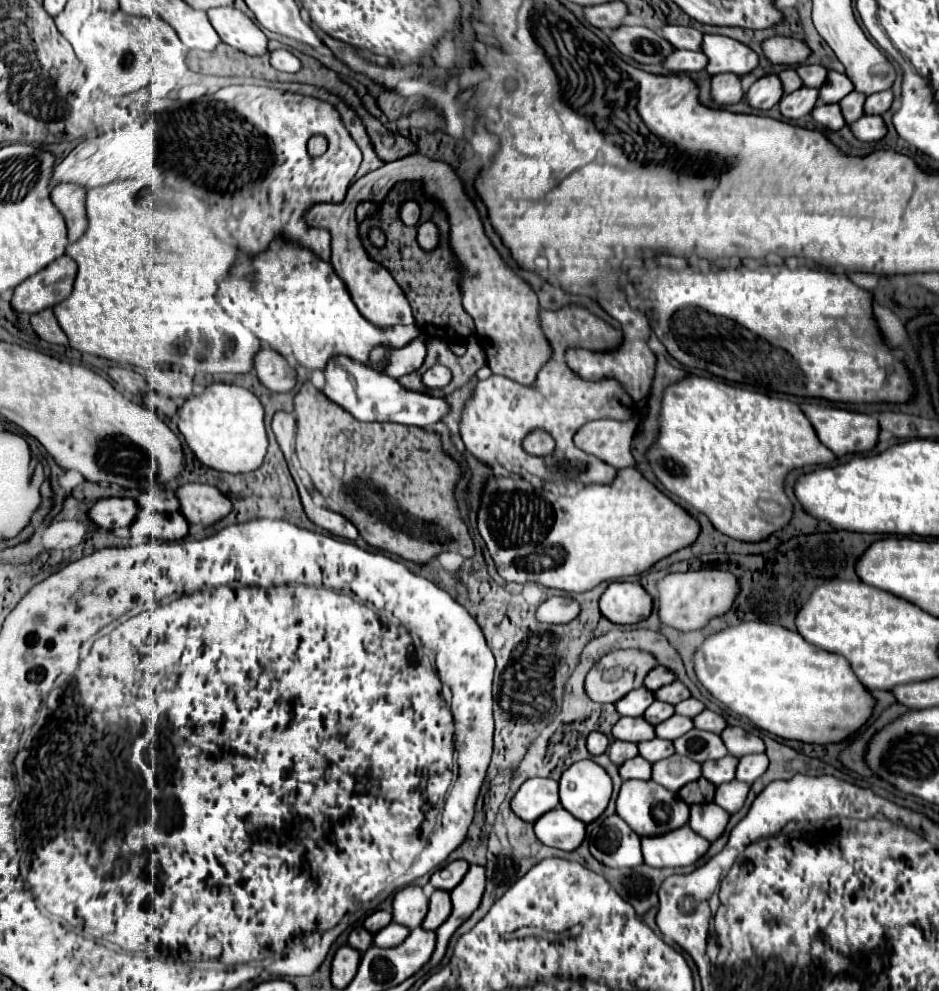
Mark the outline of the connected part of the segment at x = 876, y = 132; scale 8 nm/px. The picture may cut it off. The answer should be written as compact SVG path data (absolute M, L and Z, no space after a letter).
M861 116L857 122L849 124L849 128L859 142L877 142L887 134L881 116Z

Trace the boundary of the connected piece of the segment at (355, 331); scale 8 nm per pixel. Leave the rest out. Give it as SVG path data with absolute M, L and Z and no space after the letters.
M275 240L265 252L257 254L257 258L241 256L217 290L217 300L229 316L245 324L263 346L269 346L285 358L295 358L295 362L307 370L323 372L331 358L347 356L375 372L383 372L387 360L373 364L369 358L371 350L375 346L387 350L403 348L419 336L417 326L377 328L367 322L331 264L317 258L311 250L285 240Z

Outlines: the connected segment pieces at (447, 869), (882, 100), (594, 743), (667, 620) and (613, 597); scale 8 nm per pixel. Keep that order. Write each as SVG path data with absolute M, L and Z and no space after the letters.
M455 860L455 862L439 868L437 872L433 872L429 884L435 890L447 890L449 892L449 890L453 890L461 882L461 878L465 876L467 868L469 868L469 864L465 860Z
M885 90L885 92L875 92L871 96L867 96L865 100L865 114L883 114L889 110L893 102L893 92Z
M601 732L589 734L589 738L587 738L587 750L589 750L593 756L605 754L607 746L609 746L609 738L605 738L605 734L601 734Z
M699 570L699 572L668 573L661 580L657 580L659 592L659 610L657 616L661 624L677 628L677 630L699 630L711 618L725 614L735 596L737 596L737 580L729 572L721 570Z
M611 582L599 598L601 614L615 624L635 624L651 614L651 596L641 584Z

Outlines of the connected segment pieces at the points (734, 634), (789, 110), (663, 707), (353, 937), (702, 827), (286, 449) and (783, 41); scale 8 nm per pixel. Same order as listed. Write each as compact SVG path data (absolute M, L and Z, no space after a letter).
M739 622L737 626L727 626L723 630L717 630L713 634L709 634L703 644L695 650L693 654L693 668L695 668L695 676L697 680L709 690L709 694L713 694L721 704L725 704L731 712L739 714L739 716L745 716L749 718L757 728L765 730L765 732L771 732L779 738L789 738L789 740L801 740L801 742L813 742L813 744L827 744L827 742L839 742L843 738L847 738L849 734L853 734L857 728L861 728L869 714L871 714L871 708L873 708L873 698L871 694L867 692L865 686L861 686L861 682L857 680L857 676L853 674L853 670L849 670L849 662L845 658L841 658L839 654L831 654L831 652L825 652L809 642L805 642L797 632L791 632L783 626L777 626L777 624L765 624L765 622Z
M805 86L791 94L785 94L779 102L779 112L787 120L799 120L813 110L813 106L817 104L817 94L819 92L815 88L805 88Z
M653 702L647 710L645 710L645 720L647 722L651 722L653 726L657 726L657 724L661 724L663 720L667 720L667 718L671 718L675 714L675 710L673 710L673 706L671 704L665 704L665 702Z
M357 926L355 930L351 930L349 938L347 938L347 944L359 952L365 952L373 942L373 936L371 932L367 932L363 926Z
M693 804L691 806L691 818L689 818L689 826L701 834L703 838L707 838L709 842L717 840L725 826L729 822L729 814L725 810L721 810L717 804Z
M277 412L273 416L271 430L275 434L275 440L277 440L279 448L281 448L281 452L289 460L289 454L291 454L291 448L293 448L293 440L295 440L295 420L293 420L293 416L287 414L287 412Z
M775 36L775 38L765 40L761 44L761 50L769 62L787 64L787 66L801 64L809 56L809 48L801 40L783 38L783 36Z

